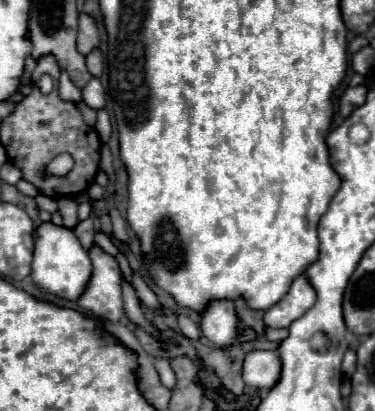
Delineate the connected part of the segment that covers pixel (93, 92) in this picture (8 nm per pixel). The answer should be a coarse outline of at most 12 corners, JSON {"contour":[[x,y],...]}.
{"contour":[[98,77],[82,89],[88,107],[104,107],[104,87]]}

